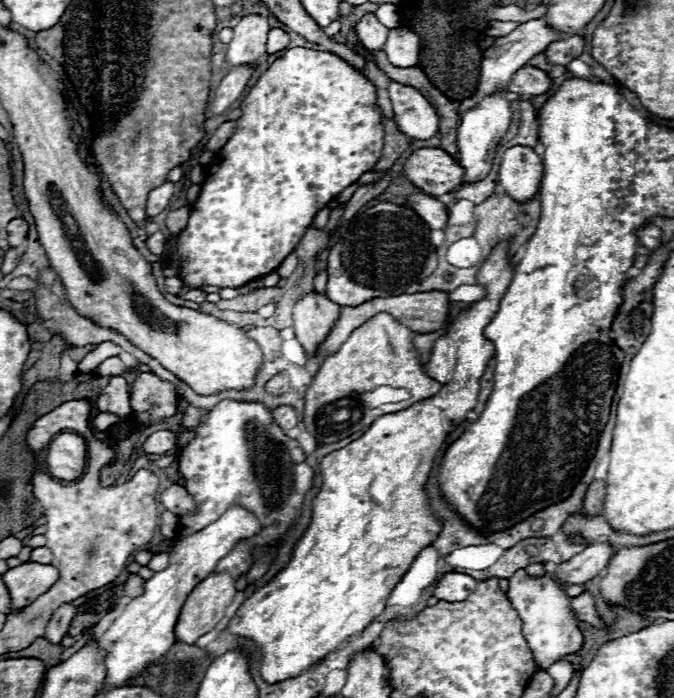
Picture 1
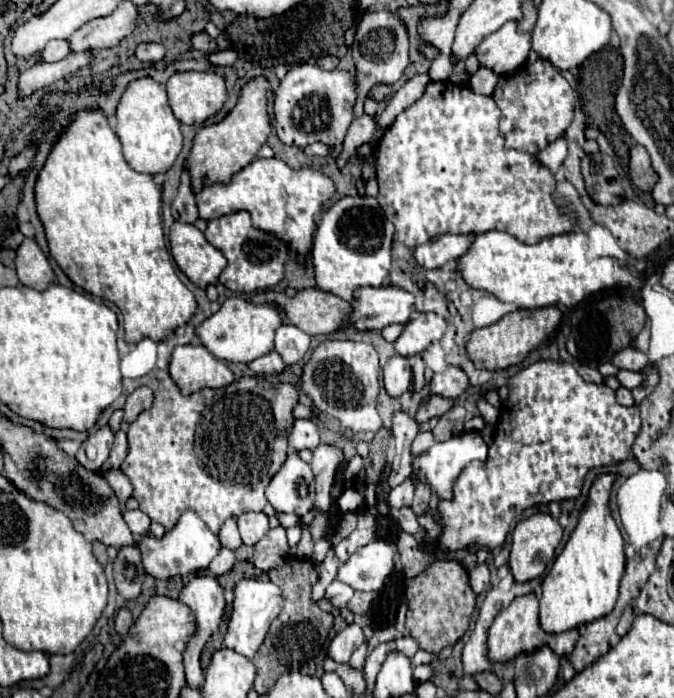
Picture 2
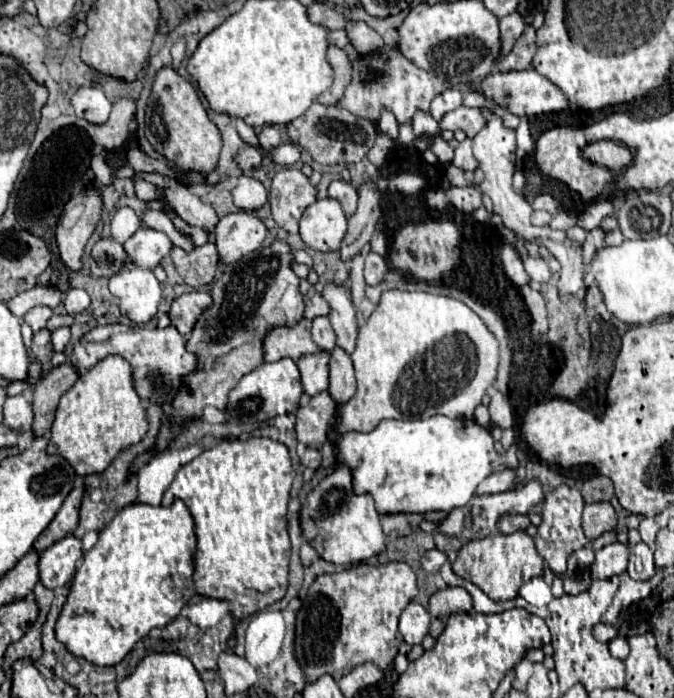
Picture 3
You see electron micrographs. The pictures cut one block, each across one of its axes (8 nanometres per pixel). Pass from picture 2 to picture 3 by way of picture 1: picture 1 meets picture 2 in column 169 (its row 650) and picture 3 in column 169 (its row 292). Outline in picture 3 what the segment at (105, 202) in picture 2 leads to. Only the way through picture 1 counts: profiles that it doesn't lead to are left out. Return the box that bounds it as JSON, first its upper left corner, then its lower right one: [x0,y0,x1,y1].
[164,438,294,620]

